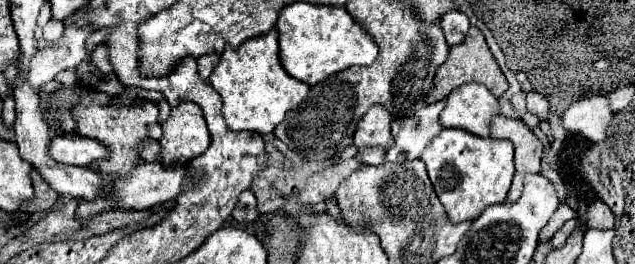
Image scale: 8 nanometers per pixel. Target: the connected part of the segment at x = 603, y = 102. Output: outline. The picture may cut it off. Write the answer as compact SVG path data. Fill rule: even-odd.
M606 95L586 97L574 101L566 109L562 117L562 127L572 135L578 133L592 143L600 143L606 139L606 127L610 125L612 115L614 113L610 111Z

